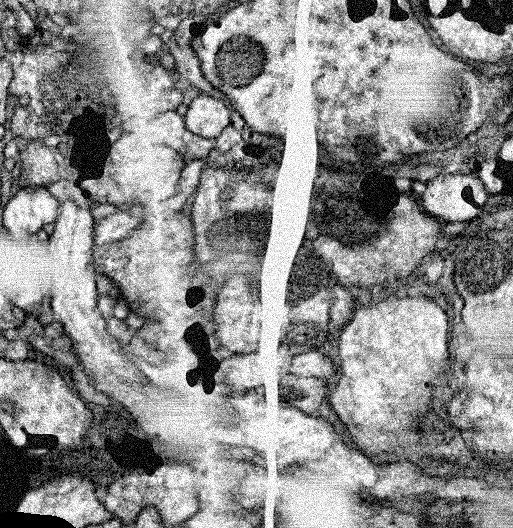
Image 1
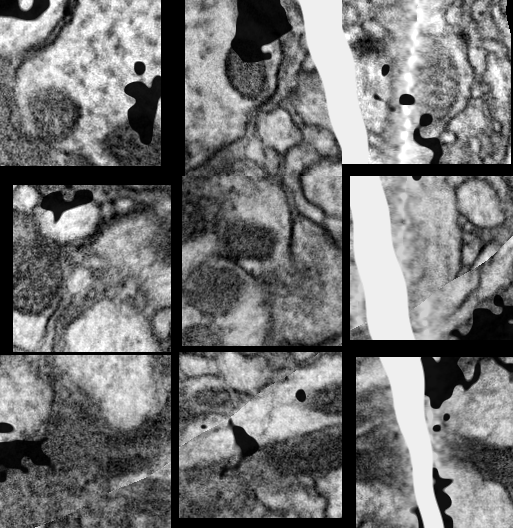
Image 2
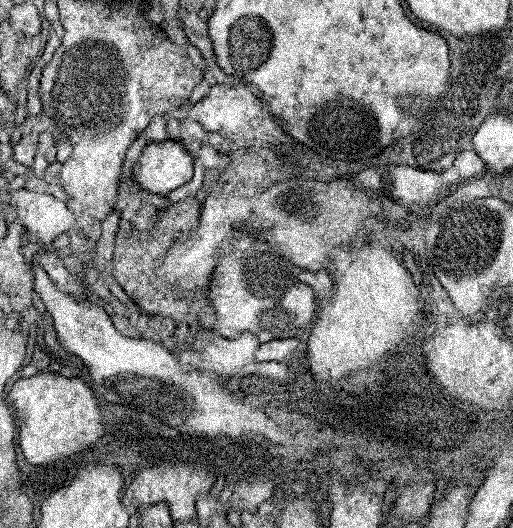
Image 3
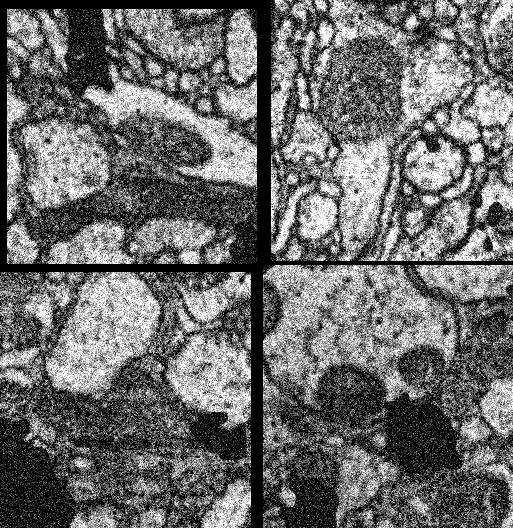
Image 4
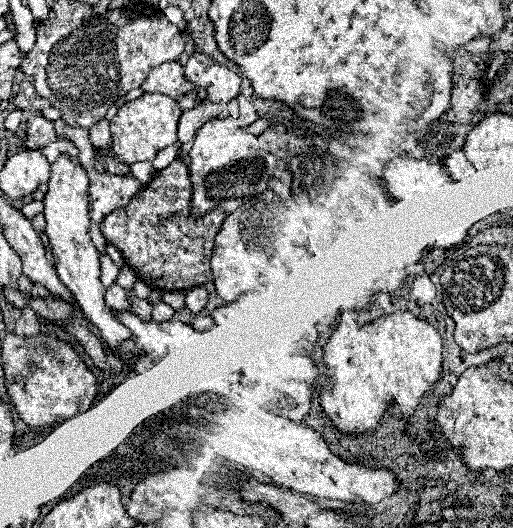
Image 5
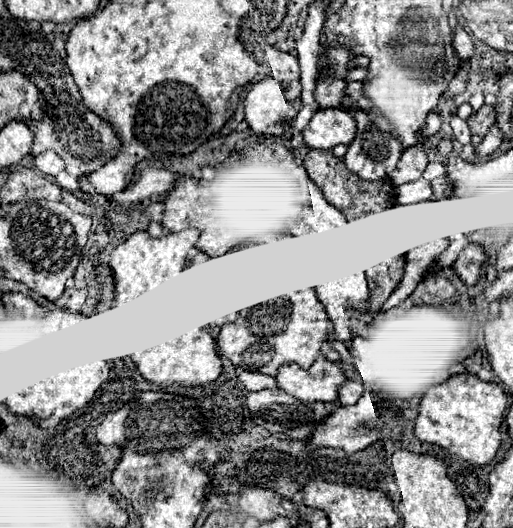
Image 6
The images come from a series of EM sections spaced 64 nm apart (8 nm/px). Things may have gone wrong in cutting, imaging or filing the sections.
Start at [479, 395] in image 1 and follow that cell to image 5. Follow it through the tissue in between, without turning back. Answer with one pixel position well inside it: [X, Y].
[487, 414]

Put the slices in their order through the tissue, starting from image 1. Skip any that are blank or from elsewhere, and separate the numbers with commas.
1, 5, 2, 4, 3, 6

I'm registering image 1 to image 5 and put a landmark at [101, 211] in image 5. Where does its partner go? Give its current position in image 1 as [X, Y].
[103, 247]

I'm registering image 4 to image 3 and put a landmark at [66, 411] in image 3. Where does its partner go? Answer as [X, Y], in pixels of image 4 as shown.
[73, 156]

